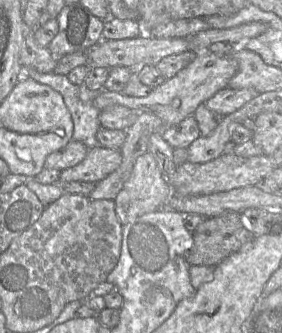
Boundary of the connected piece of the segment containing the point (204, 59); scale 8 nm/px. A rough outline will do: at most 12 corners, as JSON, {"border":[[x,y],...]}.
{"border":[[208,50],[146,97],[102,89],[94,107],[122,105],[166,126],[228,87],[231,55]]}

